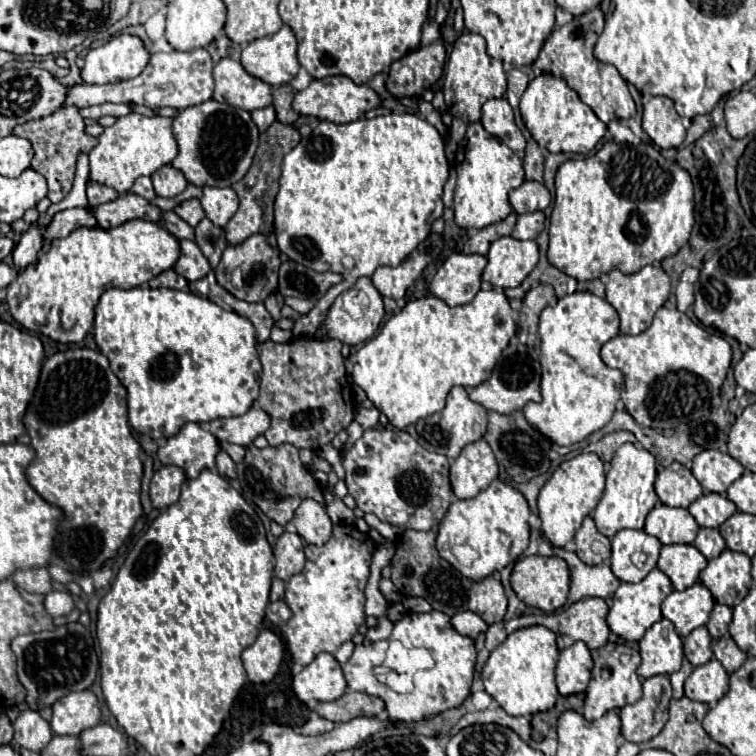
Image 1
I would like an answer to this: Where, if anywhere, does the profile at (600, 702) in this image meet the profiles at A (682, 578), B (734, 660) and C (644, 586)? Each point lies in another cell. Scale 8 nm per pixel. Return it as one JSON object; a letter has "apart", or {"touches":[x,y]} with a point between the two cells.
{"A":"apart","B":"apart","C":{"touches":[624,641]}}

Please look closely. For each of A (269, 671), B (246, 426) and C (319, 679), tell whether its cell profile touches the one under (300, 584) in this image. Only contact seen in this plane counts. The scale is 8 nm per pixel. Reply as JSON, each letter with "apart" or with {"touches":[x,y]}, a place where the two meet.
{"A":{"touches":[282,641]},"B":"apart","C":{"touches":[316,656]}}

